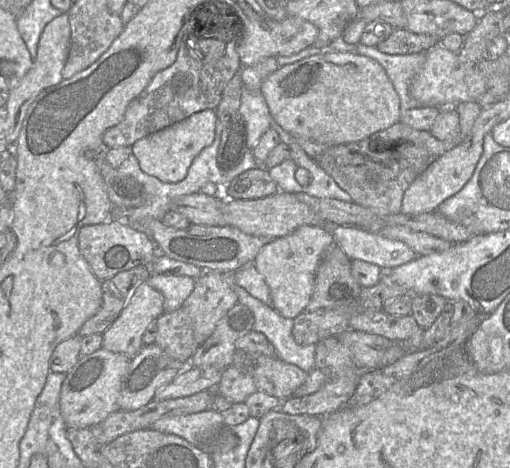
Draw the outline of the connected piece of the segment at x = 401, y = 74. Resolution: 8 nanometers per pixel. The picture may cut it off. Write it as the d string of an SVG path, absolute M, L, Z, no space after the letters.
M357 44L356 54L369 57L378 62L400 99L400 113L418 106L410 95L410 84L426 60L426 52L409 55L382 53L376 47Z

